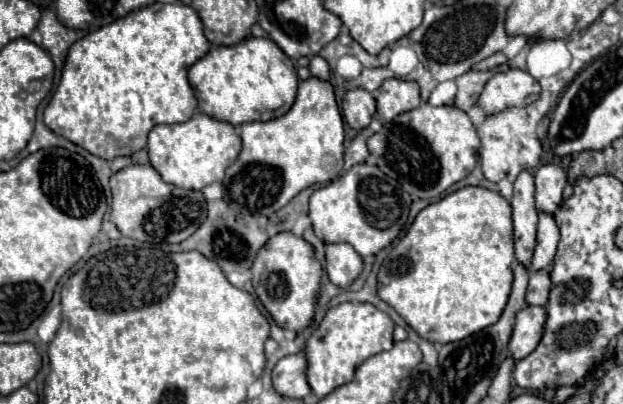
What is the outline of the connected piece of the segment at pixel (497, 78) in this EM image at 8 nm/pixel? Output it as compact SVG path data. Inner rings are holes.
M510 68L506 72L494 74L486 82L482 94L478 96L476 106L480 106L486 116L492 116L510 106L518 106L518 108L528 106L536 102L538 96L540 96L538 80L534 80L524 70Z

